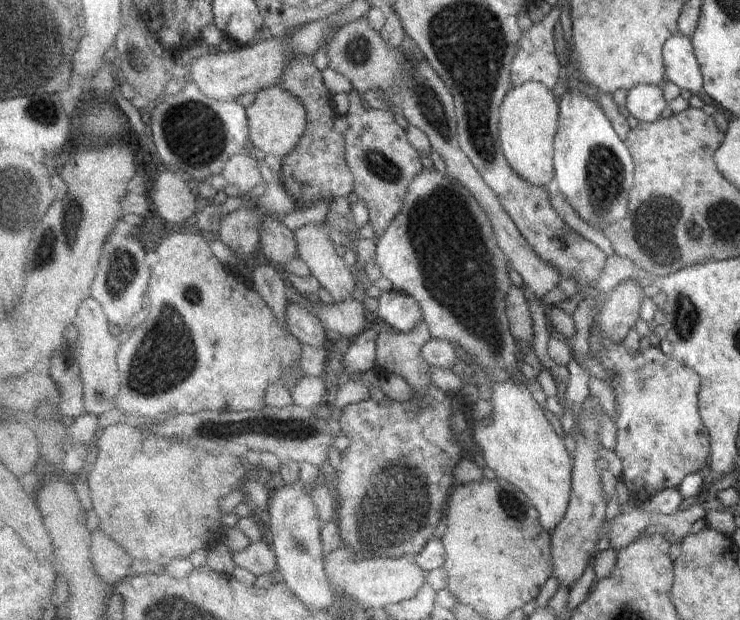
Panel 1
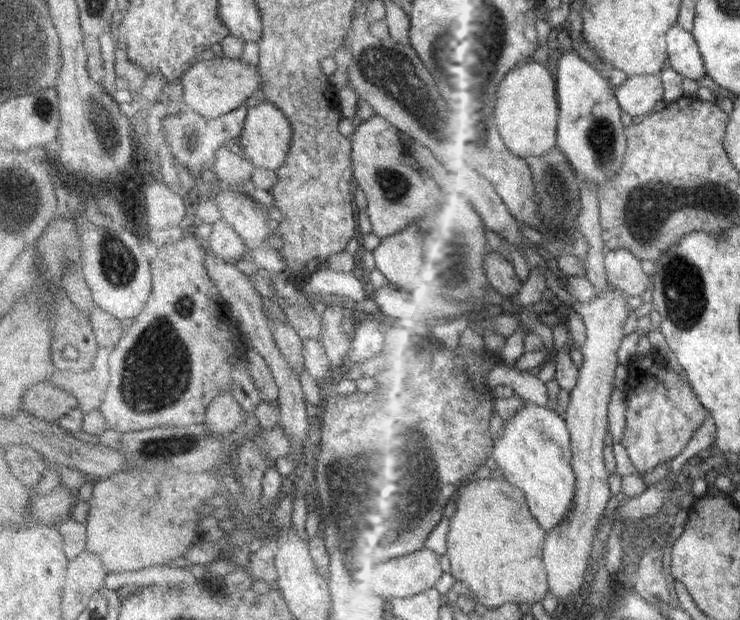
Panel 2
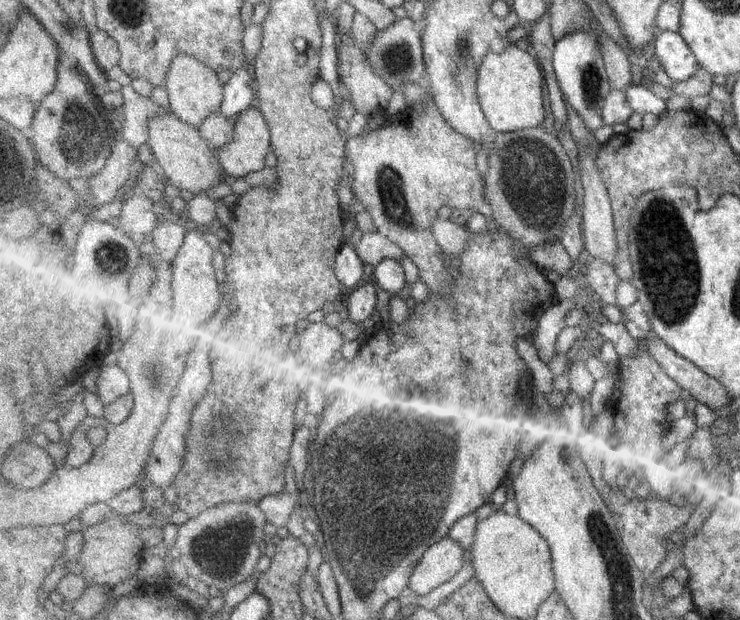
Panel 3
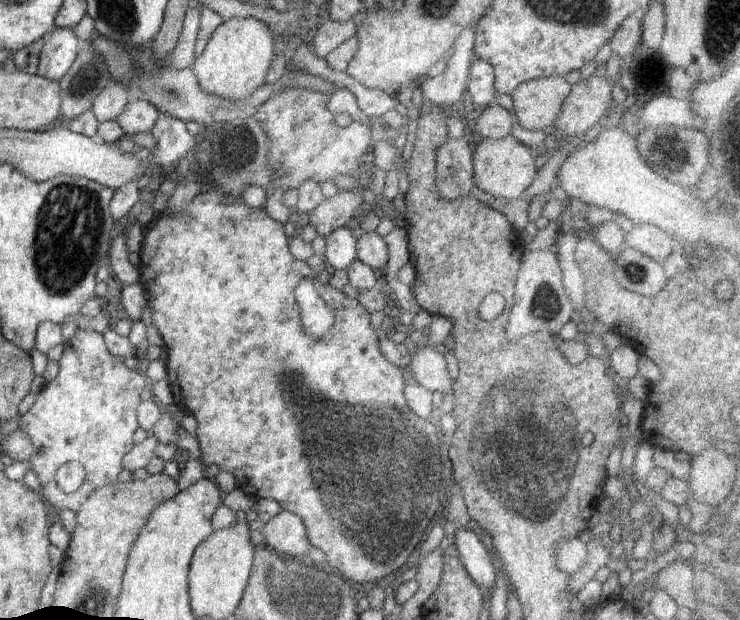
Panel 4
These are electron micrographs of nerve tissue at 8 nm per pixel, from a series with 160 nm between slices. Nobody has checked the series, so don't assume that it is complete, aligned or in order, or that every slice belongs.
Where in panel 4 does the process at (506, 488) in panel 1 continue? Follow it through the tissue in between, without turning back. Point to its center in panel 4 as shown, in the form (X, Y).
(218, 569)

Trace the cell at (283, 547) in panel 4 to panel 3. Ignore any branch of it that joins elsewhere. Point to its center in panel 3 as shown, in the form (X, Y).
(445, 560)

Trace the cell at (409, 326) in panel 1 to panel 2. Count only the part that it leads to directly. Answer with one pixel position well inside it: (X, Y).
(396, 303)

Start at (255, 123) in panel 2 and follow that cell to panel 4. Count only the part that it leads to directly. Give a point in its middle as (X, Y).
(502, 168)

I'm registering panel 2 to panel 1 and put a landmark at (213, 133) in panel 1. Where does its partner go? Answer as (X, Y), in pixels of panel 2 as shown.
(212, 142)

